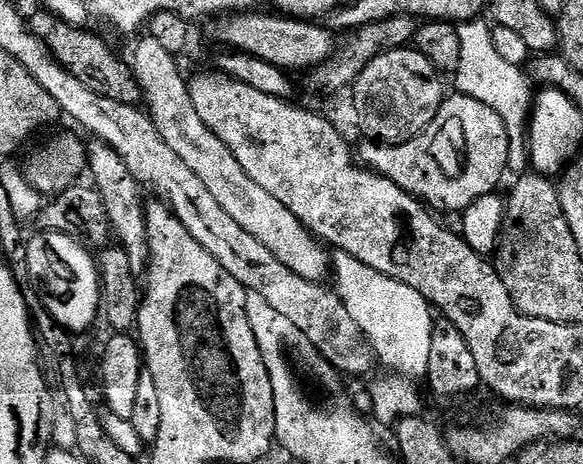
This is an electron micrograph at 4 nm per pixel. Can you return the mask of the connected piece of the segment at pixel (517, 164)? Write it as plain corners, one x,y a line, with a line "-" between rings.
478,18
457,24
459,34
460,57
455,73
457,79
456,91
463,96
470,96
483,106
491,106
499,118
503,118
503,126
507,126
509,139
508,171
513,174
525,174
530,171
529,158
529,118
535,99
534,89
529,89
529,80
522,69
516,64
507,62
495,50
493,28
484,24
484,19

